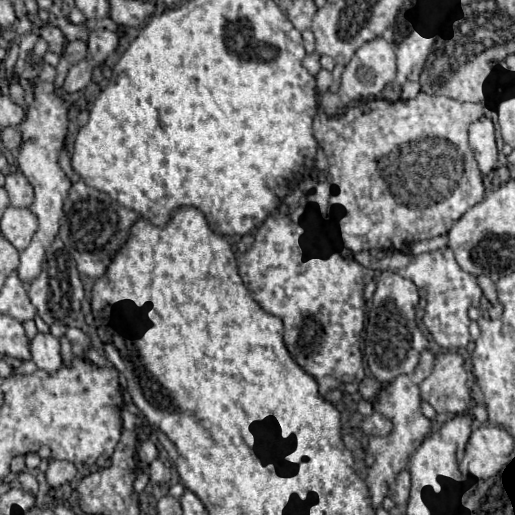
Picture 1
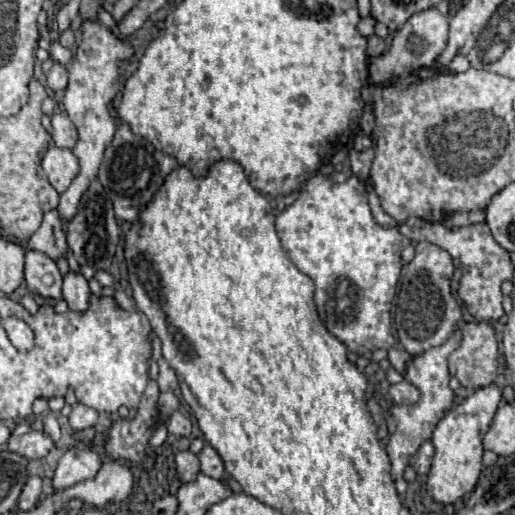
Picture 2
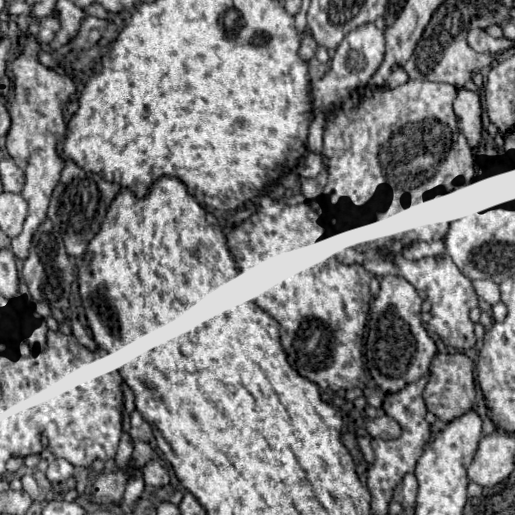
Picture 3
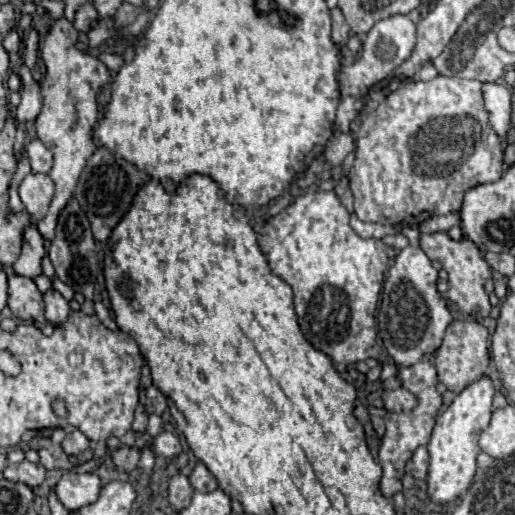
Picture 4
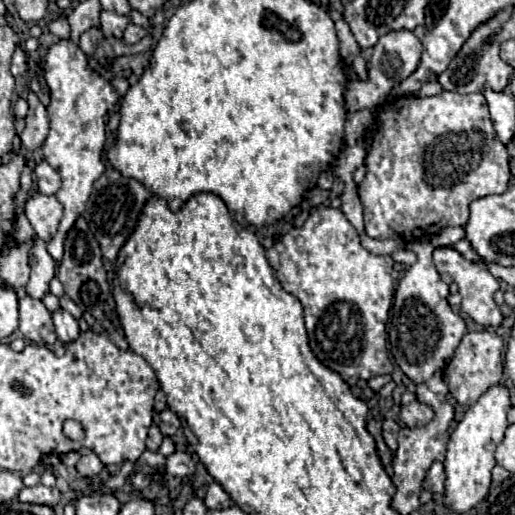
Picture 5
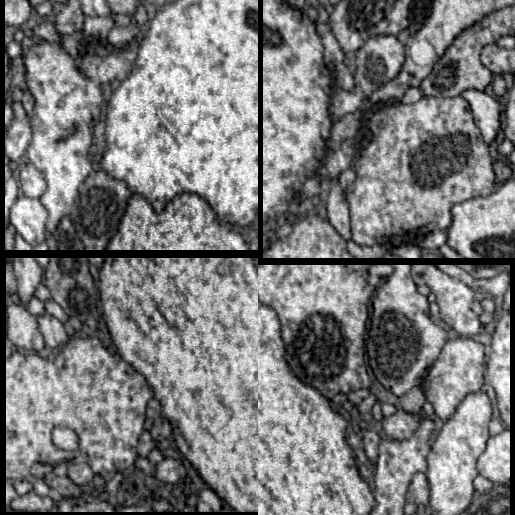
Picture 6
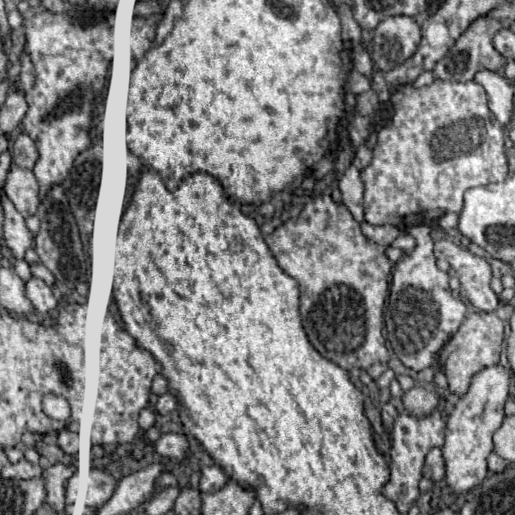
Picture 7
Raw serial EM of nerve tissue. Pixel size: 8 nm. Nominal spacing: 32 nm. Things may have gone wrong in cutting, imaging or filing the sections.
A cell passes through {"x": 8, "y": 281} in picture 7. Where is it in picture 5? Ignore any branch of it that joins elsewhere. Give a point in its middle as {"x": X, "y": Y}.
{"x": 36, "y": 323}

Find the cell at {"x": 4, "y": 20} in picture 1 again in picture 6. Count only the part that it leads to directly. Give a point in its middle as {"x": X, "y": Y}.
{"x": 14, "y": 9}

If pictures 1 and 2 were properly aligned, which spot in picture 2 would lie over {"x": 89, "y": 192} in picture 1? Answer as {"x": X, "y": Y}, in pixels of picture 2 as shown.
{"x": 133, "y": 139}

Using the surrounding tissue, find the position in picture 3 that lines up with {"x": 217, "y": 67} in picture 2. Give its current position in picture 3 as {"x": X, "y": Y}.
{"x": 156, "y": 96}

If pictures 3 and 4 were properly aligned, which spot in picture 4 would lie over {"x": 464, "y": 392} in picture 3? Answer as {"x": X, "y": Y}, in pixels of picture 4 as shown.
{"x": 476, "y": 363}

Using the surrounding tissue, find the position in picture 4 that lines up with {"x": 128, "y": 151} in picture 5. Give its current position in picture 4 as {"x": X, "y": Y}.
{"x": 121, "y": 130}

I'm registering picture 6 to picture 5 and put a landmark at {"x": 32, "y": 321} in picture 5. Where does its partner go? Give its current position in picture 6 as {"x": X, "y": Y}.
{"x": 21, "y": 331}

